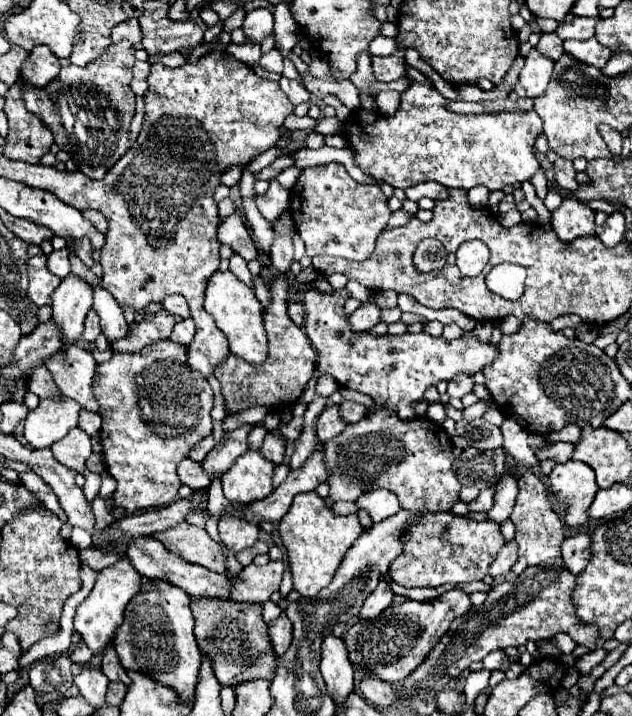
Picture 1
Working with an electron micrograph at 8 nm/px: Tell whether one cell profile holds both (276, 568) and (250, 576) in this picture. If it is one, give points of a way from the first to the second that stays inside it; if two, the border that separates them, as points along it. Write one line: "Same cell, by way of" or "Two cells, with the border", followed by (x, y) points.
Same cell, by way of (275, 566)

